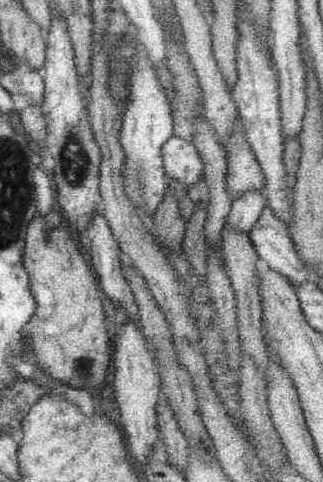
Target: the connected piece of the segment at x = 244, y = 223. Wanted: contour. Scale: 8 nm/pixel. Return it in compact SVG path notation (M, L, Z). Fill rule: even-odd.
M245 192L239 199L234 199L230 205L224 224L232 230L248 232L263 210L261 192Z

